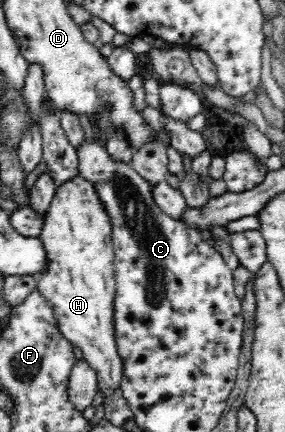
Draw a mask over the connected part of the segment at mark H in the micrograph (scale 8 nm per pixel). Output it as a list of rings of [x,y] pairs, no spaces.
[[[80,174],[57,186],[45,218],[39,237],[49,261],[47,271],[36,279],[37,288],[51,301],[63,335],[81,349],[83,358],[96,371],[102,396],[108,396],[116,386],[121,386],[122,373],[113,331],[116,284],[112,218],[96,186]]]

